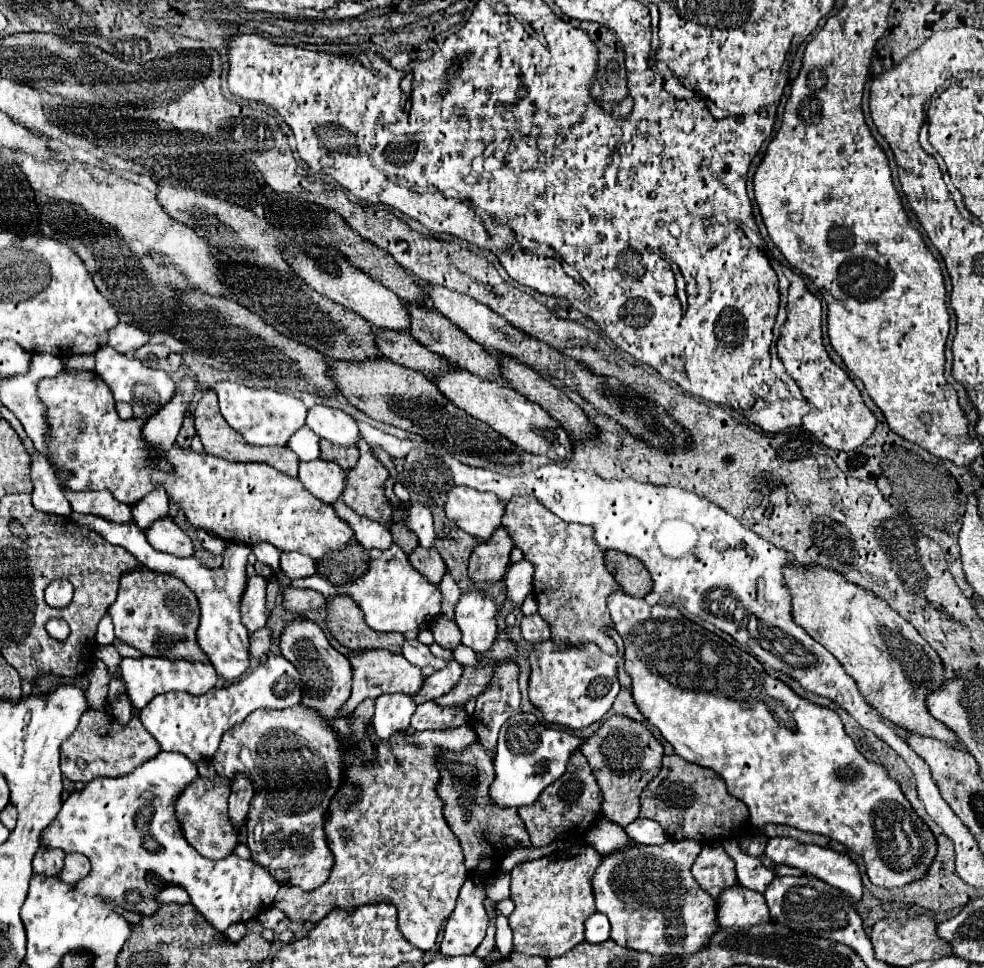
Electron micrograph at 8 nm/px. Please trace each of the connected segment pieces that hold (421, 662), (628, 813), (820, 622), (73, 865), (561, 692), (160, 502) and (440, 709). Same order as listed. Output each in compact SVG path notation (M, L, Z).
M405 640L403 642L403 656L411 662L411 664L417 664L419 668L425 668L425 666L431 666L435 670L443 670L447 666L445 660L437 658L431 654L431 650L421 644L419 640Z
M613 714L603 722L603 726L587 738L579 752L587 758L593 776L601 788L603 804L601 812L605 818L627 826L639 816L639 794L641 790L657 776L661 770L663 760L663 746L653 736L653 732L647 730L643 722L631 720L621 714Z
M787 566L785 572L785 584L791 592L791 604L793 604L793 620L807 630L807 634L817 640L821 646L825 646L845 668L845 672L857 680L859 692L863 698L889 722L895 726L925 736L935 738L945 744L951 744L955 748L959 744L959 738L955 732L951 732L945 724L935 720L927 708L927 698L945 684L945 666L939 658L939 654L921 638L921 634L903 618L897 616L895 610L891 610L881 598L877 598L873 592L857 588L855 584L843 580L843 576L837 576L833 570L825 568L797 568Z
M67 854L65 856L65 866L63 872L59 874L59 878L67 884L77 884L79 880L83 880L91 870L89 860L83 854Z
M551 640L539 642L529 652L531 680L529 680L529 700L543 712L549 724L559 724L571 730L581 730L599 722L613 706L619 694L617 680L617 658L605 654L595 644L583 646L563 646Z
M157 486L145 498L135 502L131 506L131 510L133 510L133 520L139 524L141 530L145 530L153 520L157 520L159 516L165 516L169 512L169 498L167 498L165 488Z
M427 700L417 706L411 728L413 730L447 730L467 722L467 712L461 706L439 706L435 700Z

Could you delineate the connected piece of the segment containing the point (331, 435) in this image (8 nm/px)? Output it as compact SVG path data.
M317 404L309 410L305 426L311 428L319 438L325 438L339 446L357 448L361 440L357 422L343 410L337 410L325 404Z

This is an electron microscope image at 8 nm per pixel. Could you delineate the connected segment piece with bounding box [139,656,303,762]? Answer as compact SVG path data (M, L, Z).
M269 656L265 664L257 666L245 680L229 684L225 688L213 688L207 694L193 696L189 692L167 692L155 696L147 708L139 712L143 726L161 744L161 750L181 752L191 762L207 760L215 754L221 734L235 724L243 722L247 714L259 708L289 708L299 706L303 700L303 686L295 666L283 656Z

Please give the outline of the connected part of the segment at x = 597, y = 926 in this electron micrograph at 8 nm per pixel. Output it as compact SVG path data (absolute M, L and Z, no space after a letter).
M595 912L585 920L585 940L591 944L609 940L609 920L603 914Z

